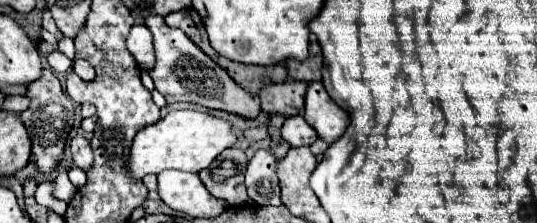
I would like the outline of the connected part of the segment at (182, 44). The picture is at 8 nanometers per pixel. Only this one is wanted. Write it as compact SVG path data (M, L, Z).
M162 16L146 18L146 26L154 36L156 50L156 66L150 70L150 76L166 102L194 102L206 108L238 114L242 118L256 118L260 114L260 98L244 92L244 88L240 88L220 66L216 66L216 62L210 60L182 30L166 26Z

